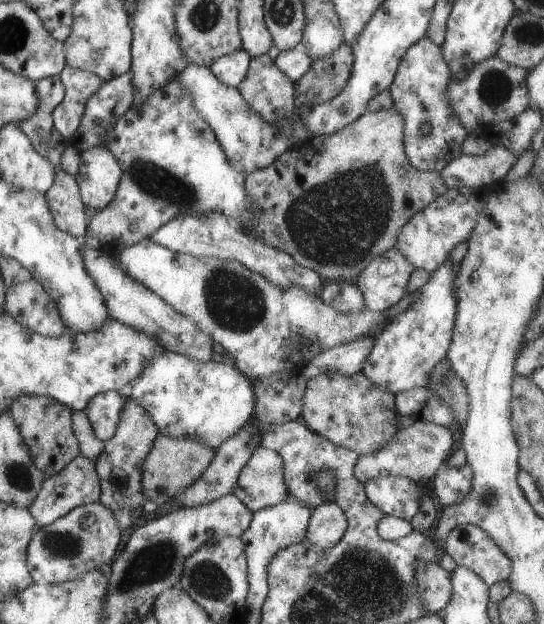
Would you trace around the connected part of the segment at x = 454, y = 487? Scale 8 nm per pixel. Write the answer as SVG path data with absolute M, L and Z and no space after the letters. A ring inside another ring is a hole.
M445 462L432 477L430 486L441 508L459 503L469 493L472 481L473 470L468 463L459 467L449 467Z

